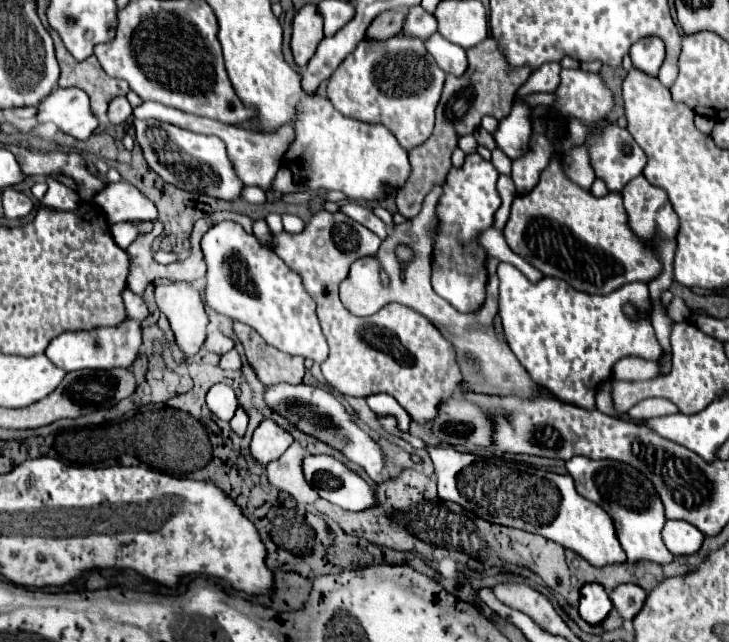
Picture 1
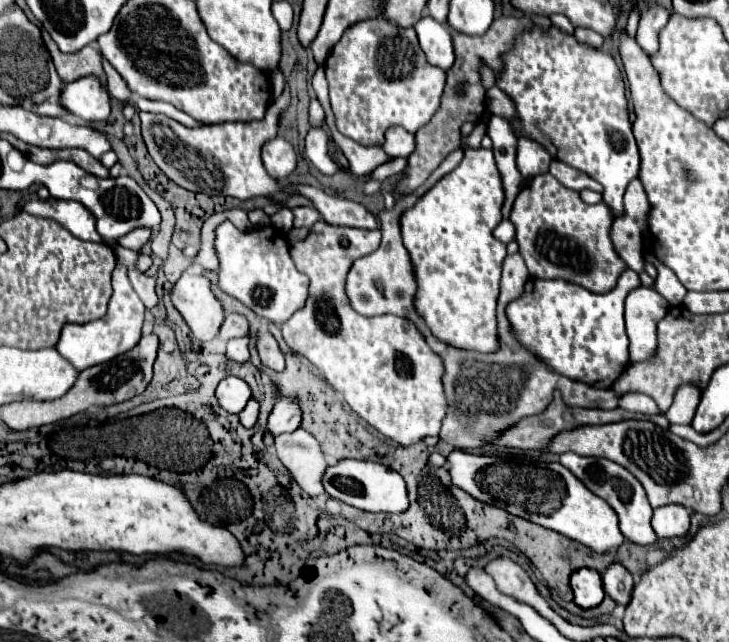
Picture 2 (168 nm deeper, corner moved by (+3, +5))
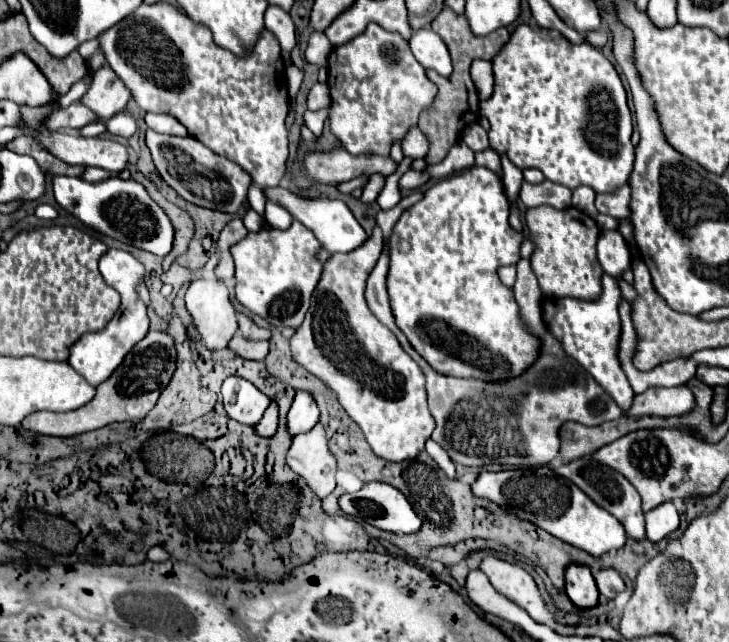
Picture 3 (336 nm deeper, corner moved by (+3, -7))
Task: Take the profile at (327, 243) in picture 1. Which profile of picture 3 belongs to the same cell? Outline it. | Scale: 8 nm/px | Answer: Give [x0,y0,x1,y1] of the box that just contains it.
[291,228,435,462]

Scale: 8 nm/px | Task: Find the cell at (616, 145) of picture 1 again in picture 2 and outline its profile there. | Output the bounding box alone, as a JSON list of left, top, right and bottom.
[497,28,641,216]

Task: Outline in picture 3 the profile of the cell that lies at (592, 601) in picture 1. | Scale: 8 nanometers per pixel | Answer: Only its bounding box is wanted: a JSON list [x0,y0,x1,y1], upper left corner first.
[565,564,599,608]

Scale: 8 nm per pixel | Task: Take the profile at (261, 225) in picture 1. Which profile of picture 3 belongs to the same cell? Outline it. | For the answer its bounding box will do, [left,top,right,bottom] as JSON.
[243,208,263,232]

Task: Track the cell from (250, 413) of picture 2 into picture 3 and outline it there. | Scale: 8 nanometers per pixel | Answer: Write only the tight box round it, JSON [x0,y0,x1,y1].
[255,402,279,436]

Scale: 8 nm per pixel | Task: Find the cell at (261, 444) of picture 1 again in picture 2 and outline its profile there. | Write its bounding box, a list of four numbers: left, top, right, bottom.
[267,398,301,436]

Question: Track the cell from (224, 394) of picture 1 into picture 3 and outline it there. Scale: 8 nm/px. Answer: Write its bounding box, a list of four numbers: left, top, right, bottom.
[221,376,271,424]

